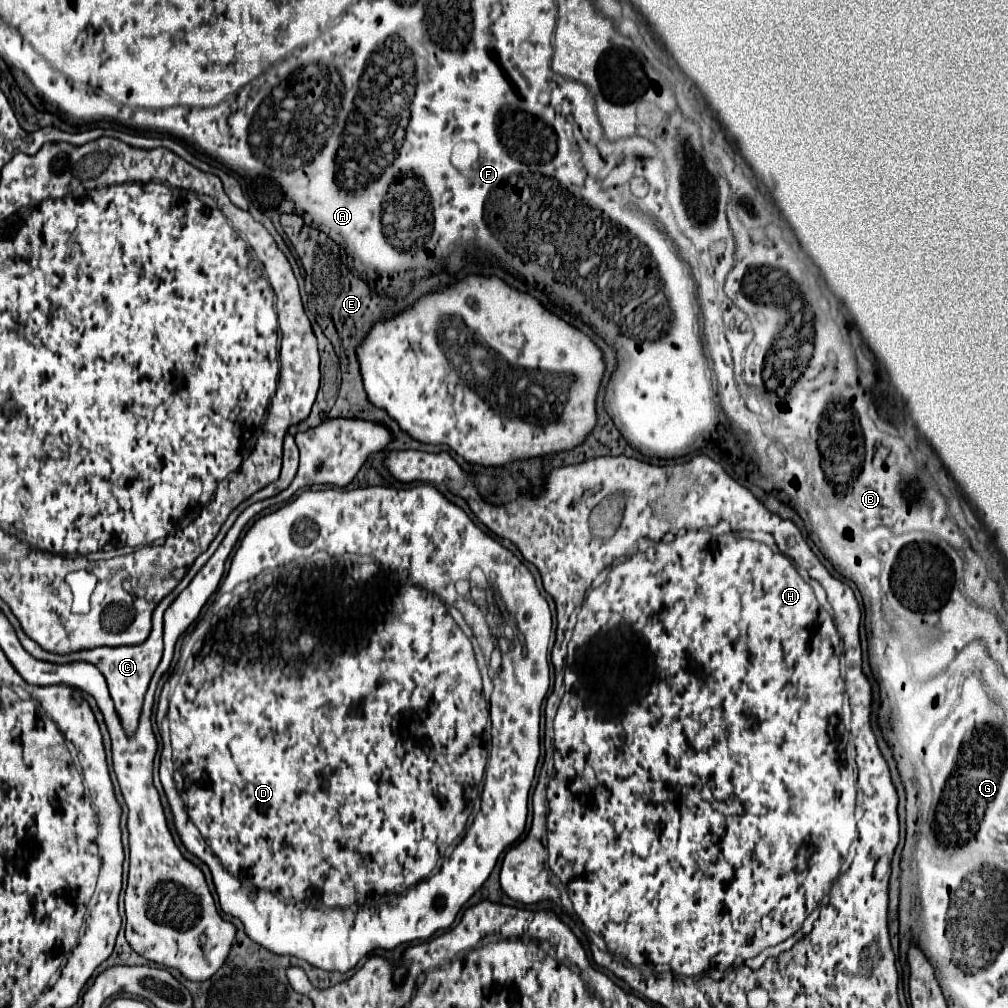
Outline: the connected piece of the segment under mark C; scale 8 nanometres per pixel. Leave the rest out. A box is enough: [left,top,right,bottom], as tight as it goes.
[11,595,171,737]

